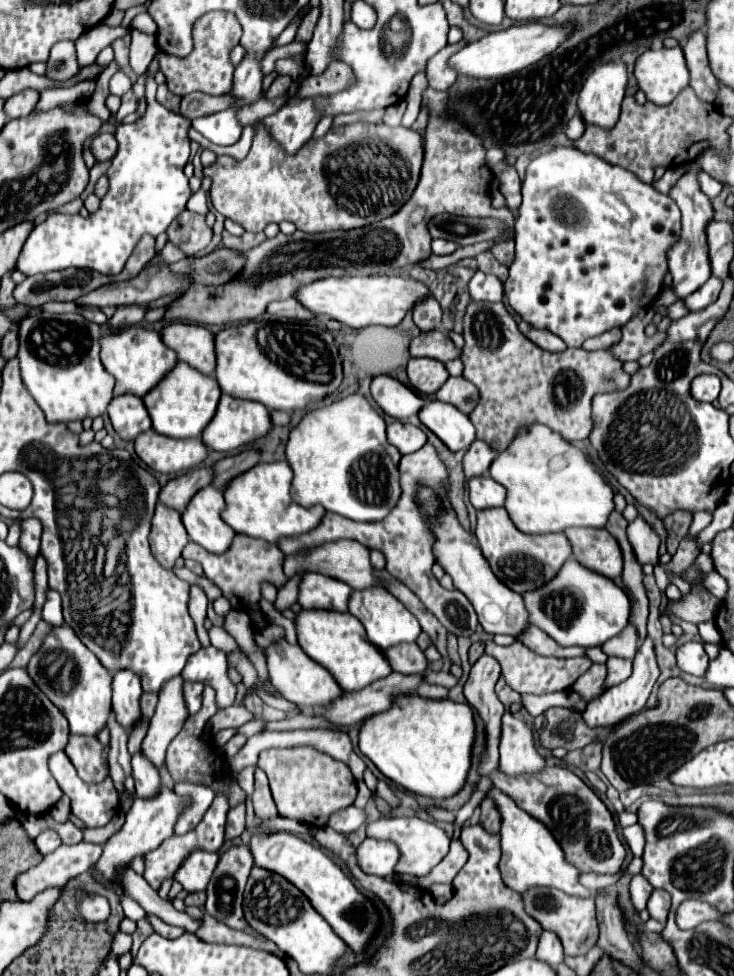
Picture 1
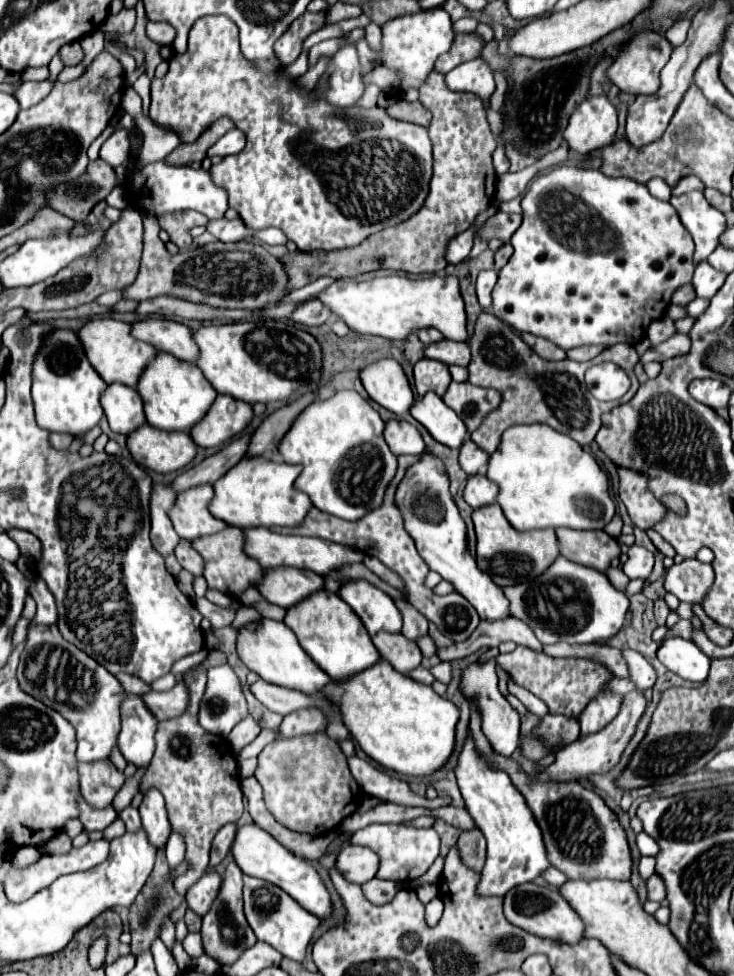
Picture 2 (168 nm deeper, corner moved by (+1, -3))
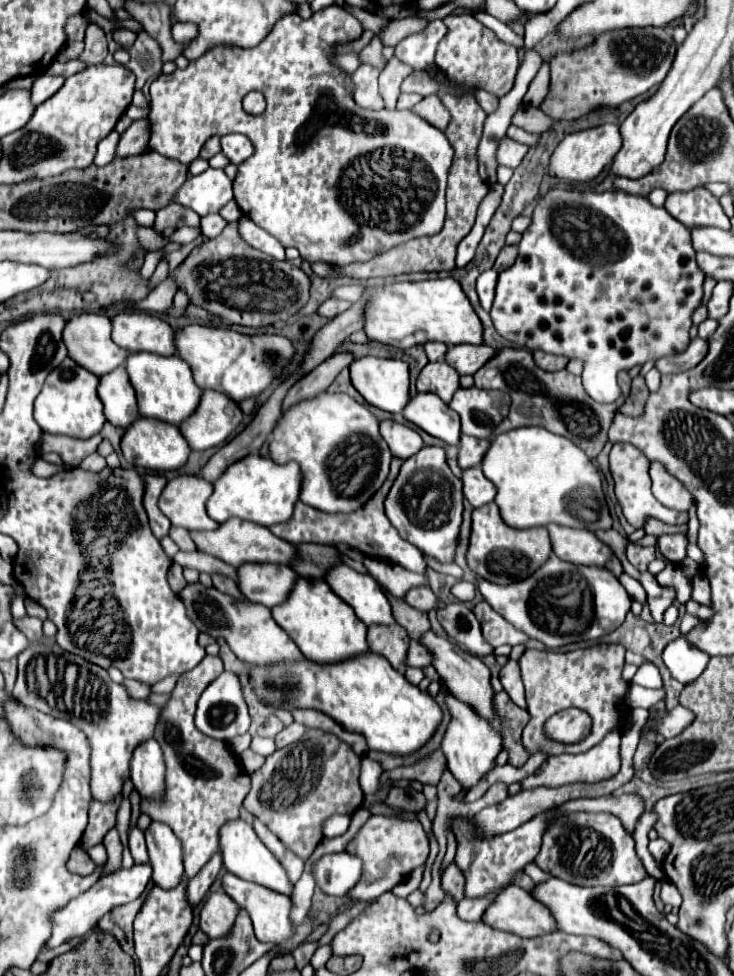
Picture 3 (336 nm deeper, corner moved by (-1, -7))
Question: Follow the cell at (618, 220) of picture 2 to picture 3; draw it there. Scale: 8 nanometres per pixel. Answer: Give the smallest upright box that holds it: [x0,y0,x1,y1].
[492,189,704,403]

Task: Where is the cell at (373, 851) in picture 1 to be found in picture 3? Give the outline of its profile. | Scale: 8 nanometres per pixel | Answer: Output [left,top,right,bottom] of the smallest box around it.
[312,851,362,895]

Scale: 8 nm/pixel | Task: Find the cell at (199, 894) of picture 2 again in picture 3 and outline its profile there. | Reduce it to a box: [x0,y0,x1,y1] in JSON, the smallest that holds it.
[200,891,238,939]

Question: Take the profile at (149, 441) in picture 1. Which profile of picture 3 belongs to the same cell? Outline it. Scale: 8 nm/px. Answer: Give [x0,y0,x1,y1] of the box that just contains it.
[122,417,190,471]

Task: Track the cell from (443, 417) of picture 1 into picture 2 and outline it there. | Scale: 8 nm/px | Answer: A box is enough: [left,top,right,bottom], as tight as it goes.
[410,393,468,449]

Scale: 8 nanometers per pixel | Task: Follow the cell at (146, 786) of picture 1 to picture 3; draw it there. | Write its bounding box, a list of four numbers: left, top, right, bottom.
[146,821,184,887]

